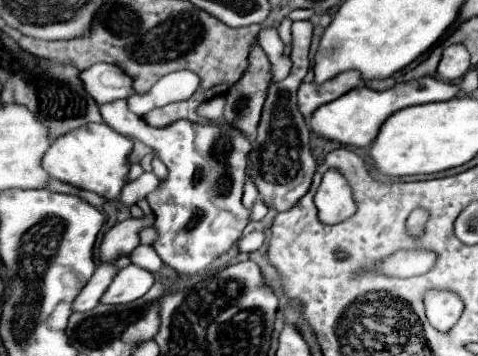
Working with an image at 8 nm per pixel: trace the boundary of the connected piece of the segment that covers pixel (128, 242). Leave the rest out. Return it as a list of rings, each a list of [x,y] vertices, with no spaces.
[[[154,214],[118,222],[112,230],[106,232],[106,236],[102,240],[102,246],[100,246],[102,262],[116,260],[122,254],[130,254],[140,244],[140,230],[144,230],[148,226],[154,226]]]

